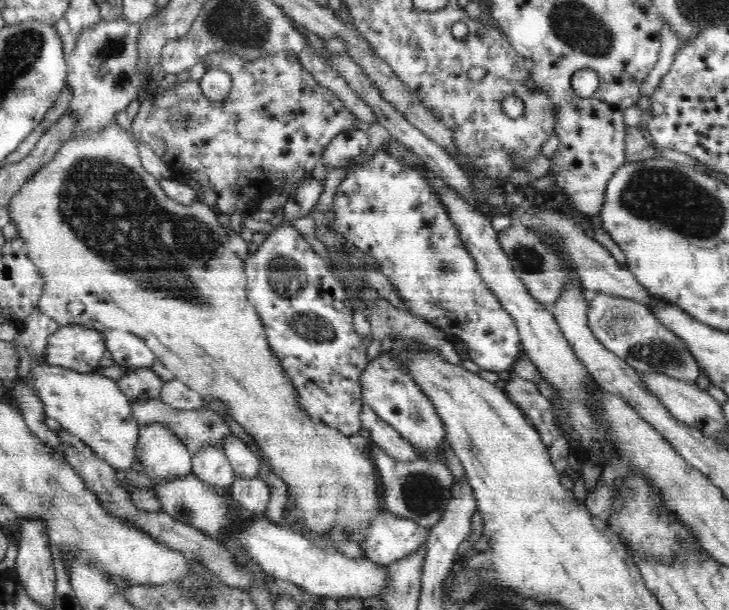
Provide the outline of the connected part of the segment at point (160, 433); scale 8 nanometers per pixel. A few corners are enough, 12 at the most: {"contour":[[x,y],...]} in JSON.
{"contour":[[139,426],[138,464],[120,472],[153,492],[193,472],[195,454],[170,427]]}

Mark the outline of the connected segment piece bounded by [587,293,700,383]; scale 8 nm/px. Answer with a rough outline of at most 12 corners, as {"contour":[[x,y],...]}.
{"contour":[[590,295],[587,321],[639,374],[690,383],[700,367],[650,307]]}

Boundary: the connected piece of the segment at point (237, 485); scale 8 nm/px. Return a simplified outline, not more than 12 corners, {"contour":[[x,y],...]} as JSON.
{"contour":[[235,477],[232,499],[263,516],[270,501],[268,484],[258,478]]}

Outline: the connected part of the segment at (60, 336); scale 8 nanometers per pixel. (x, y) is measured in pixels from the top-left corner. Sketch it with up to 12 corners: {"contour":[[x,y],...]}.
{"contour":[[82,325],[48,337],[48,365],[94,373],[104,334]]}

